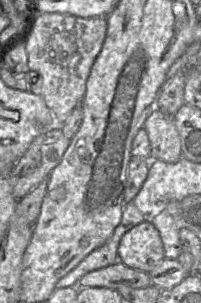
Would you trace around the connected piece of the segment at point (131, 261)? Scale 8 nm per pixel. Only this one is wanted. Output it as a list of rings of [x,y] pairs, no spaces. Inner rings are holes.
[[[144,220],[127,231],[118,247],[118,261],[149,273],[165,258],[159,231],[151,220]]]

